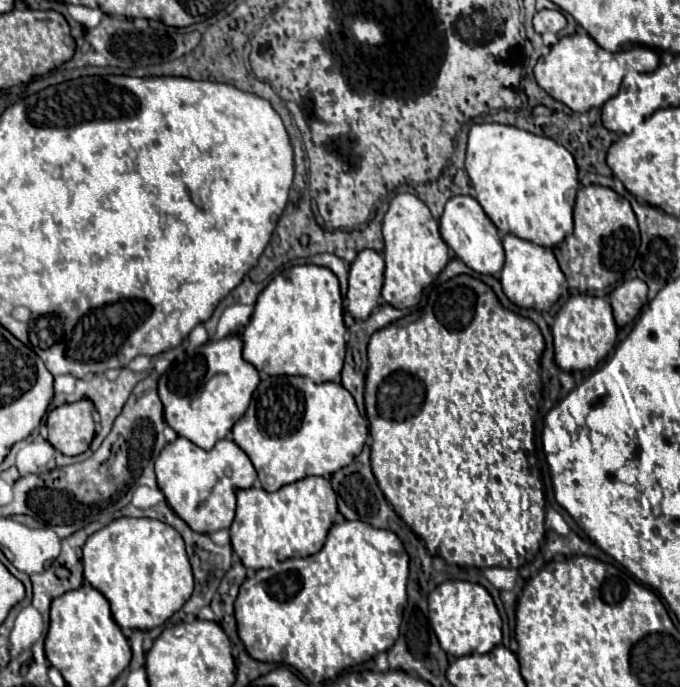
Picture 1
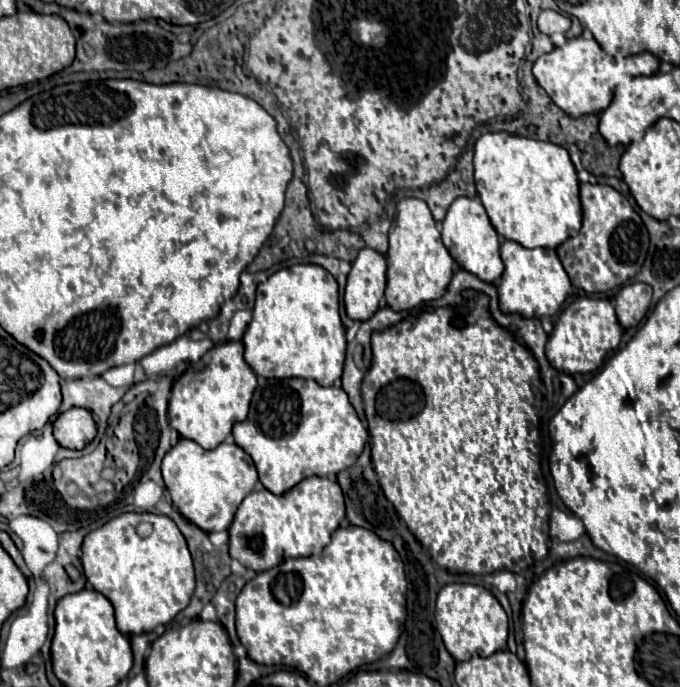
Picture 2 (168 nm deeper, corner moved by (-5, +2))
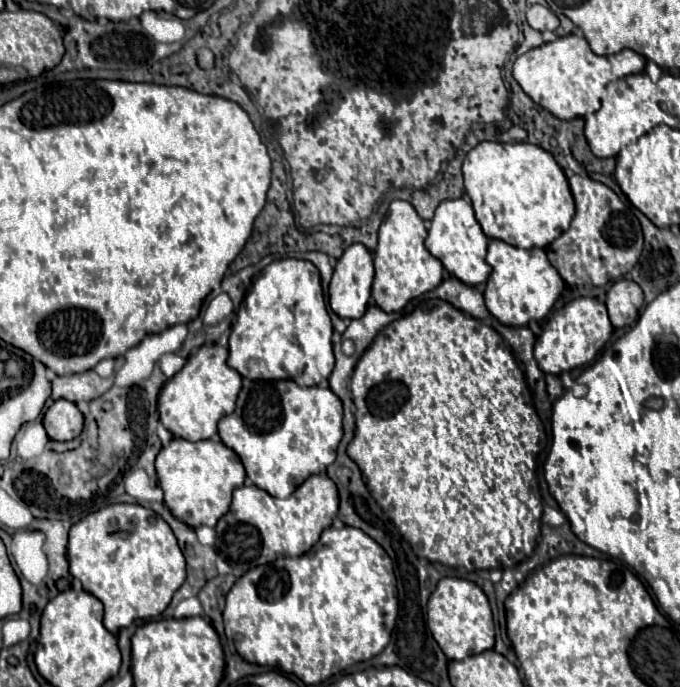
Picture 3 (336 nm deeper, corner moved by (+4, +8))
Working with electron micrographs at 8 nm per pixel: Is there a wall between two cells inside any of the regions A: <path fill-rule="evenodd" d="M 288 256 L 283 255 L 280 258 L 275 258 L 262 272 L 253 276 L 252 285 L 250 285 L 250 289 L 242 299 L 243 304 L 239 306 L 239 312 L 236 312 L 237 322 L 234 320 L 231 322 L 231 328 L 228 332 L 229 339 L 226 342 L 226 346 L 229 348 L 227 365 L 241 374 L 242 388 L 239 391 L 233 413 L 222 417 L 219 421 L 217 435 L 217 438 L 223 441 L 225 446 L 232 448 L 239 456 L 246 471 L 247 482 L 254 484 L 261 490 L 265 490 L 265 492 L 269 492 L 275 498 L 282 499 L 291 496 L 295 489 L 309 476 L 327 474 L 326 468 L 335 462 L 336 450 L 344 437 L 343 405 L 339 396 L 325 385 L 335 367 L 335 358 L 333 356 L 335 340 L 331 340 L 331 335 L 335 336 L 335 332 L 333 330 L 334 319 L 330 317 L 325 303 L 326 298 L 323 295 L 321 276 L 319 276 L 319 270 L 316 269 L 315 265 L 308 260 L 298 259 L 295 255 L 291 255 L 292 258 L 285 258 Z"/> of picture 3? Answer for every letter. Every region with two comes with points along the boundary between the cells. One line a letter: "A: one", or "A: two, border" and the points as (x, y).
A: two, border (242, 379), (292, 379), (300, 385), (324, 384)

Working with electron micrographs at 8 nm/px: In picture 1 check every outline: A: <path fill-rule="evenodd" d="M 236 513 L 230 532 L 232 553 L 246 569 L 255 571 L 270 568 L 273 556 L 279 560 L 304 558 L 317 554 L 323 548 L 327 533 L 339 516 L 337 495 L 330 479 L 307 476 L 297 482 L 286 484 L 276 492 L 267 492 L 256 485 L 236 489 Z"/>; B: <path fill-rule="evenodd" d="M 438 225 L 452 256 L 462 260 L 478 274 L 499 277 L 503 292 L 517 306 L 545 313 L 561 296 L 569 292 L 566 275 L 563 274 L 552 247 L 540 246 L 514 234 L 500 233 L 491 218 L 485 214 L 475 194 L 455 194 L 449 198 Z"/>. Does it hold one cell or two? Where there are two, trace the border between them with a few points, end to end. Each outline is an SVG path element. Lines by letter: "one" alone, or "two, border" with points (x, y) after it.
A: one
B: two, border (503, 234), (501, 242), (504, 261), (499, 276)

